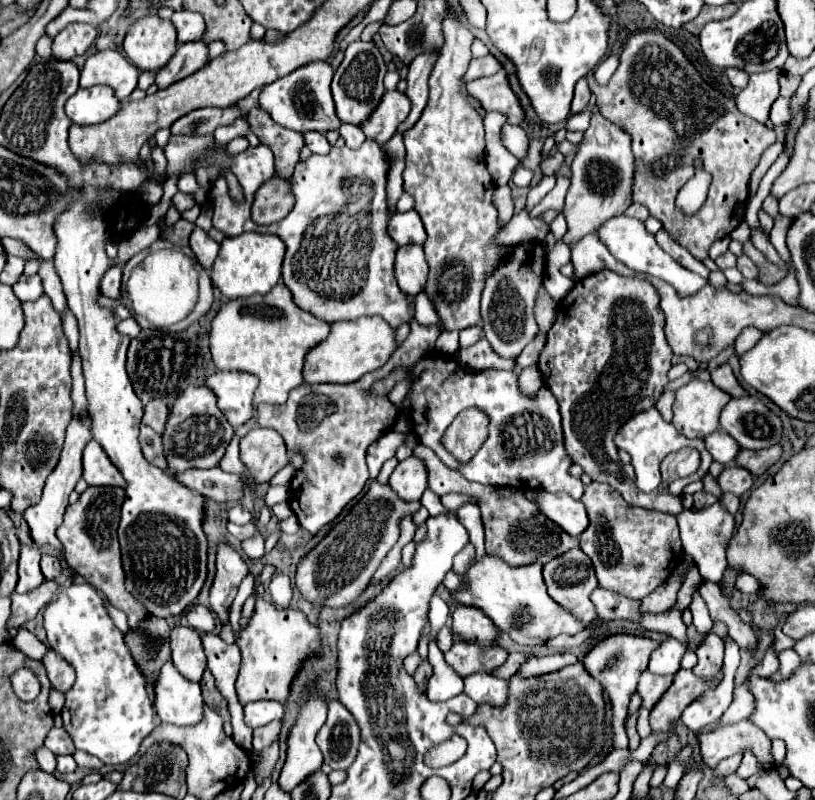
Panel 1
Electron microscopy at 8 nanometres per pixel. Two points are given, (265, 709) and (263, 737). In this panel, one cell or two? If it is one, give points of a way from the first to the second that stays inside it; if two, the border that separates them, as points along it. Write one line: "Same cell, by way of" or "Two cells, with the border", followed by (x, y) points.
Two cells, with the border (253, 729), (261, 728), (262, 726), (267, 726), (268, 724), (270, 724), (270, 722), (276, 720), (281, 720)

